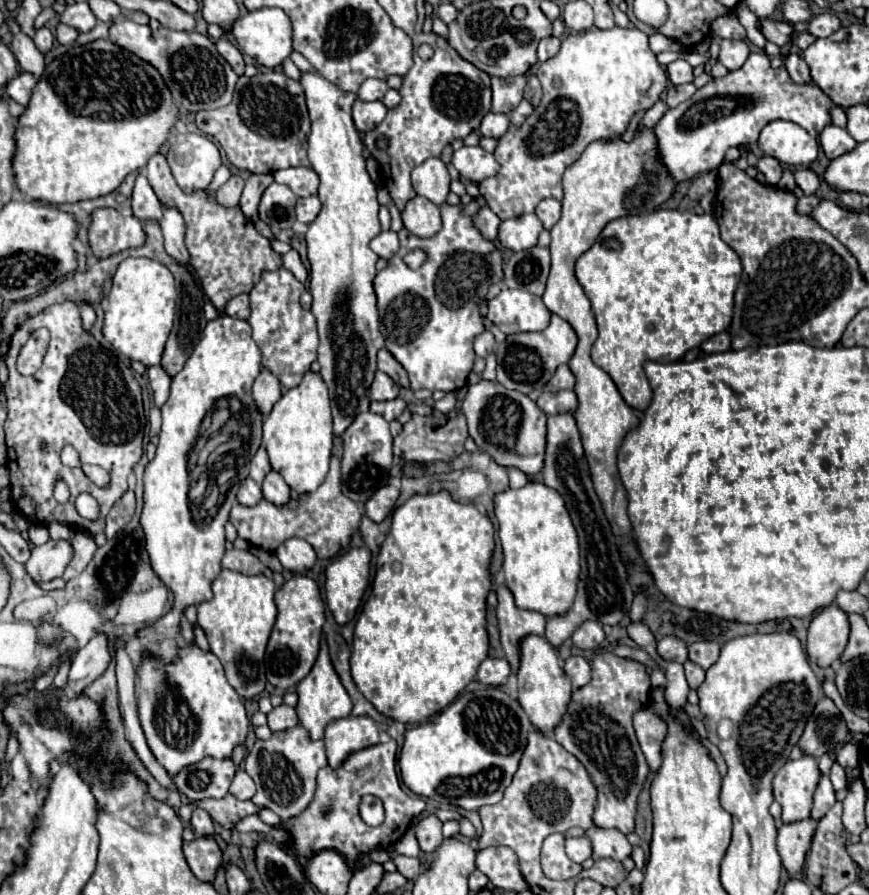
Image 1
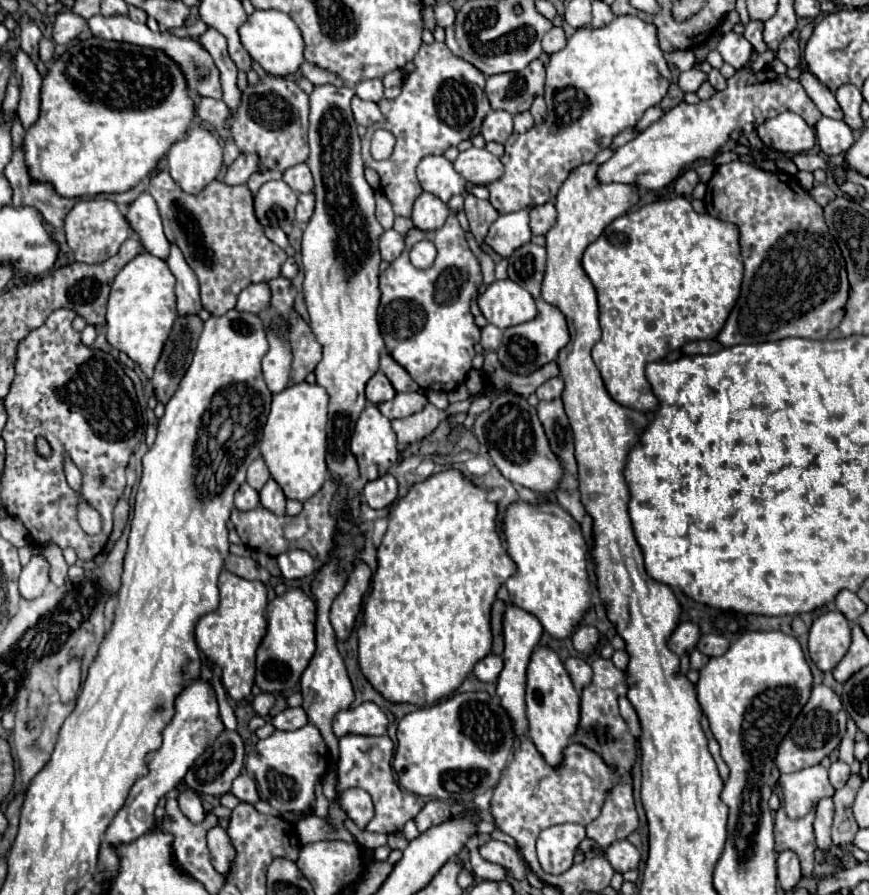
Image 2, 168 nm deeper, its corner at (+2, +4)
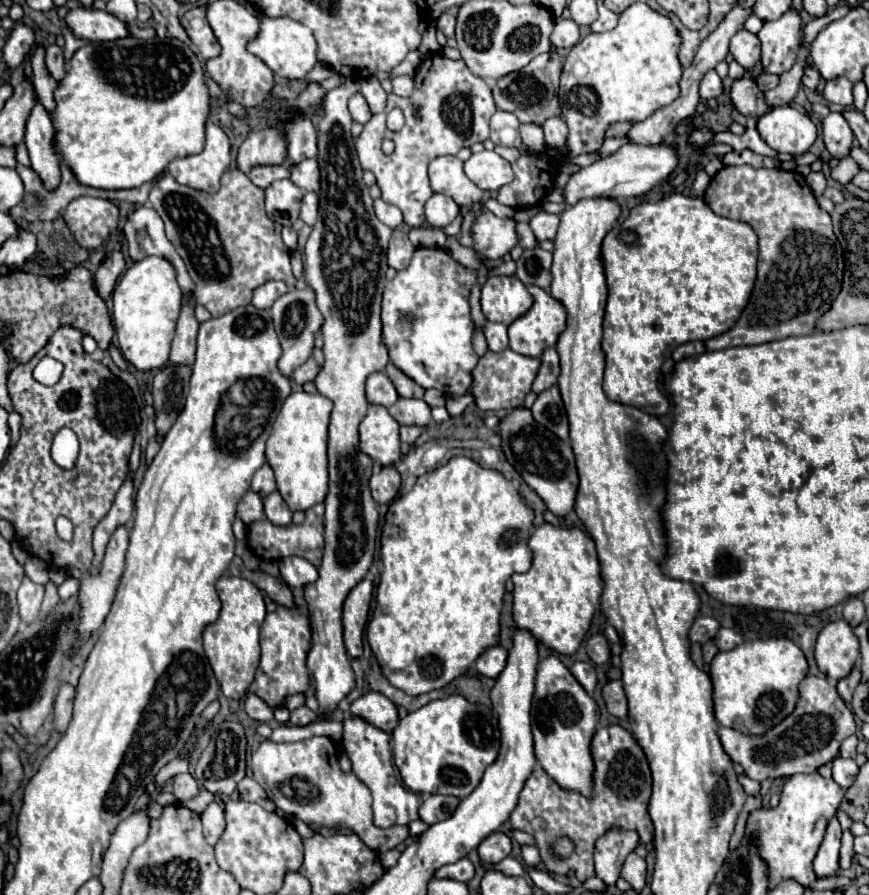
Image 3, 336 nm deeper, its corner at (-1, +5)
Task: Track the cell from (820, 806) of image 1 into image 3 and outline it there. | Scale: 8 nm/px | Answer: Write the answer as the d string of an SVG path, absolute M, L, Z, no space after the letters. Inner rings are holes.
M834 816L826 828L826 836L824 836L824 842L814 858L814 872L816 872L816 878L828 878L828 876L834 876L836 870L838 870L838 850L840 850L840 836L842 836L842 830L840 830L840 822L838 818Z

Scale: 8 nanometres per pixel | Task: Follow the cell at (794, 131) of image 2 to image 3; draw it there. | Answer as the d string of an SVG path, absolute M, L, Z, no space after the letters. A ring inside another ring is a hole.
M792 106L772 108L768 114L760 116L758 132L772 150L792 156L808 152L818 134L814 122Z

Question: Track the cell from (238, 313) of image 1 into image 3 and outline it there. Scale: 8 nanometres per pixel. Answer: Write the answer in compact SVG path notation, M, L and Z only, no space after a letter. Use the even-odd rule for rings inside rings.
M266 282L266 284L262 284L260 288L254 290L252 304L256 308L270 308L274 304L274 300L280 298L286 292L288 292L286 282Z

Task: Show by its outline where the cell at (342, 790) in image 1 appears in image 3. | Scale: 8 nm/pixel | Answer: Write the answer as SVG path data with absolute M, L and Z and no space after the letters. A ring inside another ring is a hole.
M346 716L344 718L344 750L352 760L352 772L364 782L370 784L374 796L374 824L378 828L388 828L394 824L410 824L418 818L418 808L422 804L422 796L404 788L396 778L394 764L392 764L392 748L390 748L390 734L372 726L364 718ZM390 748L390 754L388 754Z

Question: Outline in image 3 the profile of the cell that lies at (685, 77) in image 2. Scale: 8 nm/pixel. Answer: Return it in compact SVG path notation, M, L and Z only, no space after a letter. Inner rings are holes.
M716 70L706 72L706 76L700 82L700 96L702 96L702 100L718 98L722 92L724 92L724 84L722 84L722 78L716 74Z

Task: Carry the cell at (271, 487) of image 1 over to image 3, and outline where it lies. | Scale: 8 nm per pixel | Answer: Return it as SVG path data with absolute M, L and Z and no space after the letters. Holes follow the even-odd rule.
M272 492L264 498L264 514L274 526L288 526L292 522L292 512L288 510L280 492Z

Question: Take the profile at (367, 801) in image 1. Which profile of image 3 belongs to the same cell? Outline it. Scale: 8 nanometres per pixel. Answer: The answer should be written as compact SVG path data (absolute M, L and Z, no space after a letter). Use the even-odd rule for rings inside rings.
M312 736L308 740L300 740L300 742L292 742L292 744L276 744L272 740L264 740L258 746L258 750L252 754L252 774L262 784L268 798L280 810L284 810L288 816L300 818L314 832L318 832L320 828L338 830L344 826L344 828L350 828L354 834L358 834L362 838L362 842L366 842L368 848L380 852L380 854L396 848L400 842L404 842L410 836L408 826L390 826L386 830L376 828L372 822L372 794L370 794L368 786L364 786L364 782L360 782L352 772L342 772L338 760L339 753L336 746L326 736Z

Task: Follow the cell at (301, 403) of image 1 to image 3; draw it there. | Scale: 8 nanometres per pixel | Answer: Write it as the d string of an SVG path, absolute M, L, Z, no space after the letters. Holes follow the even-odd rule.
M292 392L272 426L270 438L266 442L266 458L274 470L278 492L292 512L308 510L314 504L324 502L328 492L328 460L326 460L326 440L330 424L332 402L320 394Z

